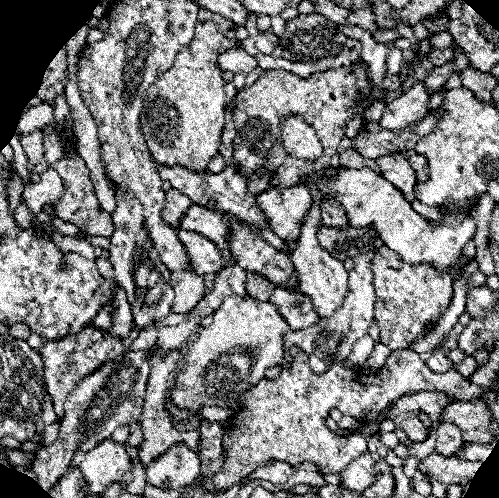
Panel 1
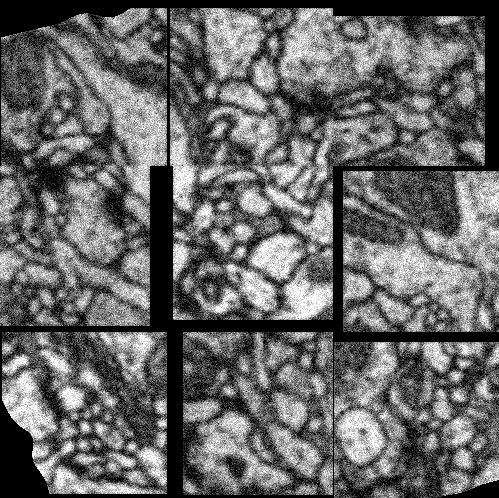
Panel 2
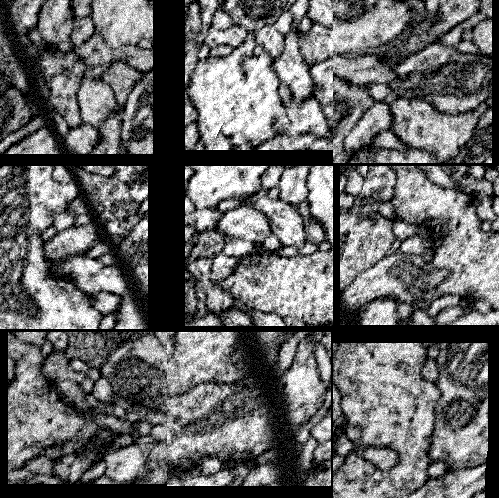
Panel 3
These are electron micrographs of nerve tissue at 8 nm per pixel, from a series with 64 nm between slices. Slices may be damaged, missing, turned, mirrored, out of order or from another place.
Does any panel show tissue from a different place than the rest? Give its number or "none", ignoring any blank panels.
none

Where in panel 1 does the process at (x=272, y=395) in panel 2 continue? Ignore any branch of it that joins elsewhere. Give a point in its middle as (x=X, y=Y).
(x=405, y=111)

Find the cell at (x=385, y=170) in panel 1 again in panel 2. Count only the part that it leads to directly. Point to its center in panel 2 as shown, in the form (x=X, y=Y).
(x=203, y=410)

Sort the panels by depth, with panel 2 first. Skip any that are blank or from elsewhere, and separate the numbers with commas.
2, 3, 1

